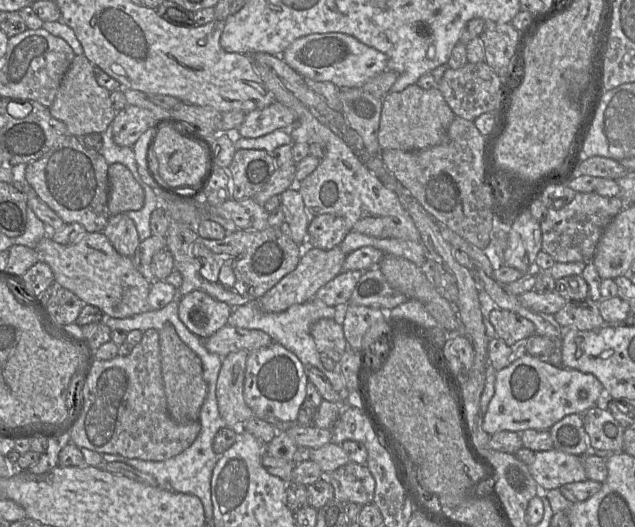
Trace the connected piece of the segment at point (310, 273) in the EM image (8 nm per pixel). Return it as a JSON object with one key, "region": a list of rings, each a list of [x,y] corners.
{"region":[[[307,246],[302,252],[297,267],[285,275],[275,286],[258,299],[260,308],[269,313],[279,313],[295,304],[305,303],[316,296],[317,291],[342,272],[345,254],[340,246],[323,250]]]}

